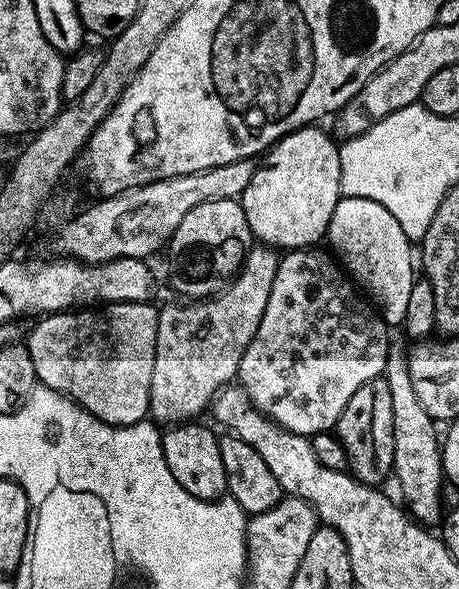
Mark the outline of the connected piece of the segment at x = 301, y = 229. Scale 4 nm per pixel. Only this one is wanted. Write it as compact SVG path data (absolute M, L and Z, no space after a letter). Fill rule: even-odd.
M311 124L288 133L263 154L246 191L240 194L238 200L244 209L246 223L250 223L250 231L257 242L270 245L277 251L291 251L306 249L325 240L330 215L334 215L334 207L341 196L340 145L332 142L330 134L323 133L320 127Z

